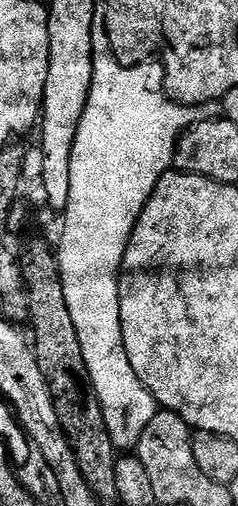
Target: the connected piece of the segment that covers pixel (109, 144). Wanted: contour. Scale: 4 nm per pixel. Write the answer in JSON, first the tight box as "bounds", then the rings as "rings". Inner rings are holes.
{"bounds":[58,22,222,450],"rings":[[[97,22],[92,28],[92,57],[94,58],[94,78],[90,86],[90,98],[86,102],[86,110],[82,114],[82,122],[78,126],[78,134],[74,138],[74,150],[70,158],[70,198],[68,207],[62,212],[64,217],[64,233],[60,236],[60,248],[58,244],[58,259],[60,273],[62,274],[62,286],[66,290],[66,306],[70,306],[70,318],[74,318],[74,330],[78,330],[78,342],[82,342],[82,354],[86,358],[86,370],[92,379],[94,390],[98,394],[98,402],[102,406],[102,414],[106,418],[106,430],[110,430],[110,438],[118,450],[135,449],[137,442],[142,438],[142,430],[150,426],[150,418],[158,410],[156,399],[138,382],[138,374],[134,374],[134,366],[130,366],[130,358],[124,353],[122,342],[122,322],[120,321],[120,278],[119,271],[124,261],[124,251],[130,242],[130,234],[160,179],[173,167],[176,158],[176,142],[180,135],[190,126],[198,122],[210,122],[221,119],[222,108],[219,103],[210,104],[176,104],[172,97],[164,90],[164,65],[160,62],[145,62],[131,66],[118,62],[118,58],[112,53],[108,31],[103,22]]]}

